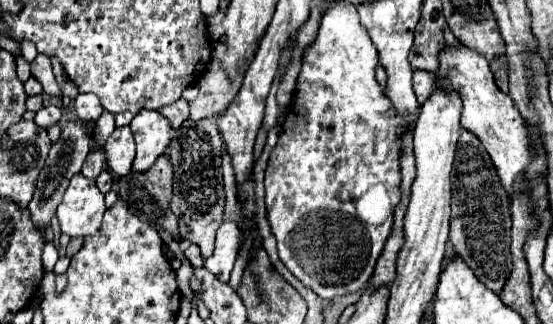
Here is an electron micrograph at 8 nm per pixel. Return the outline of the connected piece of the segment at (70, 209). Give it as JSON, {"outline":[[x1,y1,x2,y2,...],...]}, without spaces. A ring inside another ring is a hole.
{"outline":[[74,174,56,210,62,232,70,238,88,236,100,228,104,212,104,194,98,190,96,182,82,174]]}

